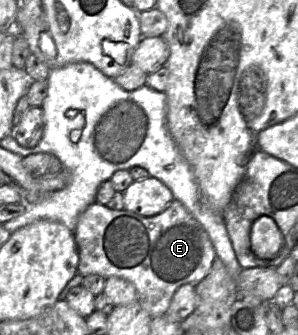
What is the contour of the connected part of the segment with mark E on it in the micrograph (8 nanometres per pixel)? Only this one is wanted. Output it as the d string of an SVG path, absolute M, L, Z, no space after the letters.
M173 200L161 213L145 217L126 209L113 210L95 202L79 216L74 231L79 253L78 273L83 277L97 274L130 281L137 289L138 302L152 318L164 316L176 290L184 284L197 285L208 274L217 258L209 234L202 224L178 200Z

